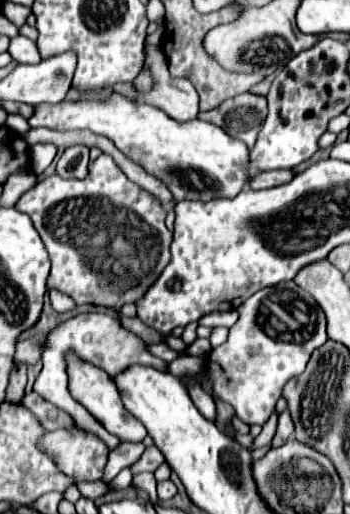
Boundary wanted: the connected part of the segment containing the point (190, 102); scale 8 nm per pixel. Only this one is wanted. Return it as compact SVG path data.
M145 44L145 64L143 64L143 70L151 70L151 76L155 78L155 86L147 94L135 94L135 84L133 82L123 82L123 84L115 86L115 92L121 94L121 96L127 96L127 98L145 102L145 104L153 104L153 106L161 108L167 116L171 116L171 118L175 118L179 122L187 122L187 120L195 120L197 118L199 96L197 96L195 88L191 86L189 80L179 80L179 78L169 76L169 72L167 72L167 60L165 60L163 52L159 50L159 46Z

